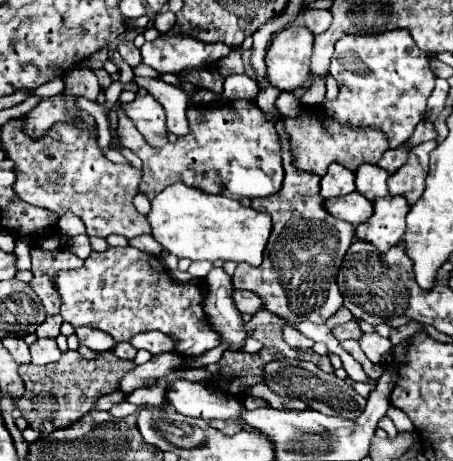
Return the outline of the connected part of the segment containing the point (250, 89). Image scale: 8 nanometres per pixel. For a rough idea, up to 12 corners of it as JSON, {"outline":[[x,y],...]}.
{"outline":[[228,75],[222,97],[228,101],[258,95],[258,81],[252,77]]}

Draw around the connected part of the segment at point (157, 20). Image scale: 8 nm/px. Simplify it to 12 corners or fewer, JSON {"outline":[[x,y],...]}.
{"outline":[[172,11],[158,13],[154,27],[166,33],[174,27],[176,15]]}

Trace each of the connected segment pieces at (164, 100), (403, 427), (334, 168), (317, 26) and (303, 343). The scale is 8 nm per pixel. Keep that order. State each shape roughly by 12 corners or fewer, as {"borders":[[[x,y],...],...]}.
{"borders":[[[136,77],[138,87],[158,97],[166,109],[168,131],[190,133],[188,97],[162,79]],[[390,405],[386,415],[398,433],[414,433],[414,425],[400,409]],[[340,163],[328,167],[322,177],[324,199],[354,191],[354,171]],[[324,9],[304,13],[306,27],[314,35],[330,27],[332,13]],[[284,327],[284,341],[294,349],[312,349],[312,339]]]}

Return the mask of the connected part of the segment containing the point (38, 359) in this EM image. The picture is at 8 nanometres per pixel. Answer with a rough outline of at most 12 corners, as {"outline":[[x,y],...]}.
{"outline":[[36,339],[30,345],[32,363],[54,363],[62,355],[56,339]]}

